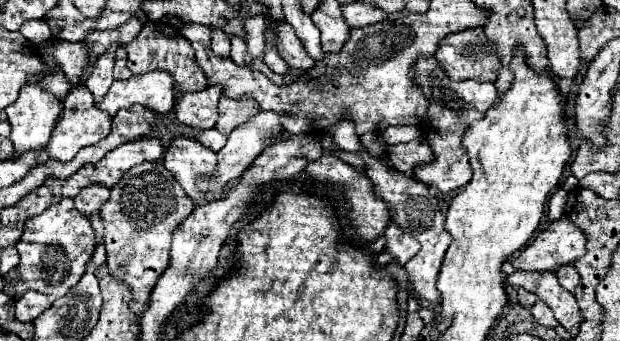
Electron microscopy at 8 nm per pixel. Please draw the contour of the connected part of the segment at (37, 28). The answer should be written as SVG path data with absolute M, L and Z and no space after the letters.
M30 20L20 28L20 32L26 40L30 40L34 44L40 44L42 40L50 40L50 36L52 36L50 28L44 20Z

